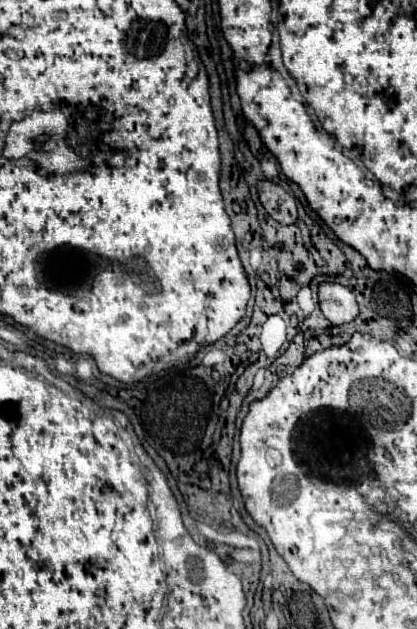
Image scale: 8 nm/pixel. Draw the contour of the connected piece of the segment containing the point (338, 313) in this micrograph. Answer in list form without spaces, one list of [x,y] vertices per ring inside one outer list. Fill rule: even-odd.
[[[321,282],[317,296],[319,296],[319,308],[321,308],[323,316],[335,326],[351,322],[359,314],[357,298],[355,298],[353,290],[347,286]]]

